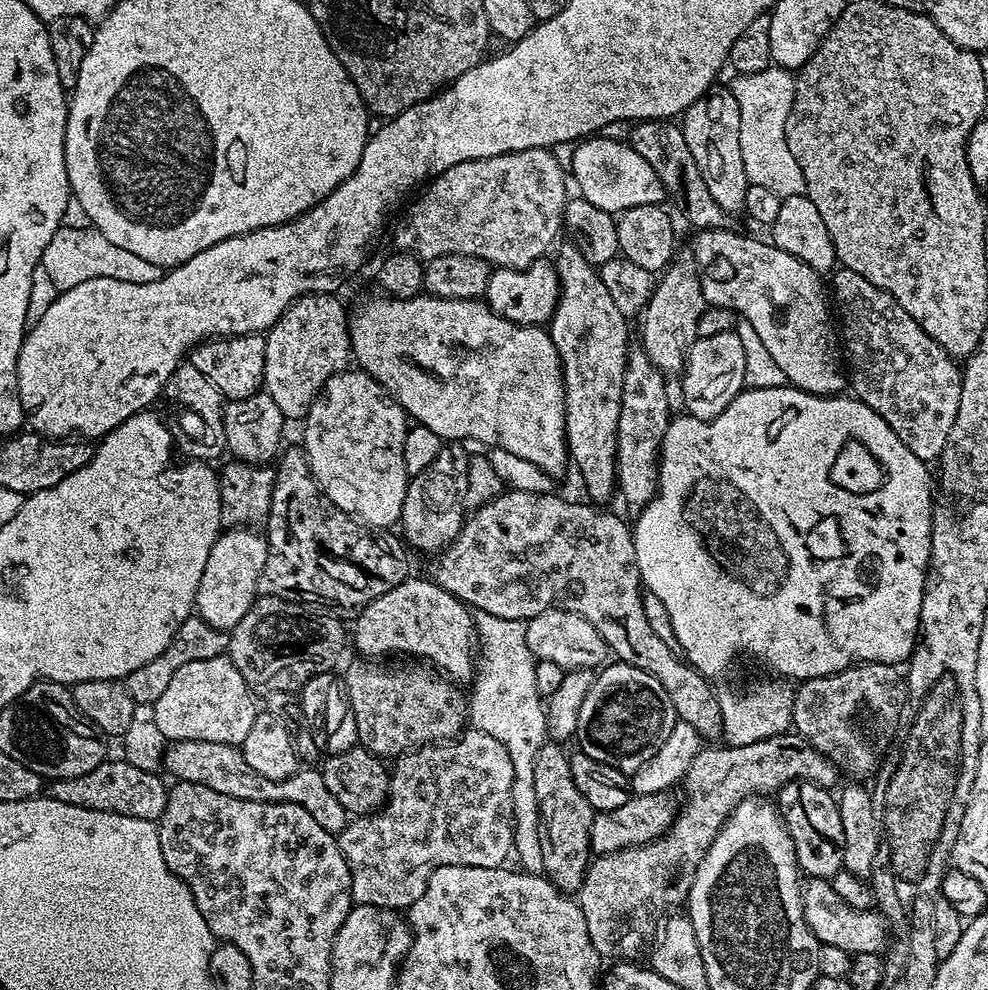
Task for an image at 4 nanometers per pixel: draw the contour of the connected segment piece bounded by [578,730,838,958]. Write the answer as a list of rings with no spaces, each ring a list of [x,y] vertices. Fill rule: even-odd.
[[[795,731],[781,732],[780,735],[771,736],[762,742],[750,742],[750,746],[719,747],[701,747],[698,755],[692,760],[690,770],[682,781],[685,800],[682,800],[679,805],[676,821],[664,835],[651,840],[648,844],[640,844],[637,848],[619,848],[616,852],[597,855],[589,863],[588,872],[578,893],[578,903],[586,918],[586,930],[590,934],[590,942],[594,942],[594,950],[602,958],[608,956],[636,958],[640,951],[641,953],[645,951],[646,937],[650,929],[665,913],[672,910],[667,908],[672,908],[675,904],[683,905],[687,901],[697,866],[702,862],[706,850],[710,850],[714,838],[728,820],[728,815],[743,800],[747,800],[749,796],[779,793],[780,789],[792,780],[809,780],[829,790],[837,787],[836,765],[829,762],[821,752],[814,750],[814,746],[810,746],[808,741]],[[620,920],[636,920],[636,924],[620,924]]]

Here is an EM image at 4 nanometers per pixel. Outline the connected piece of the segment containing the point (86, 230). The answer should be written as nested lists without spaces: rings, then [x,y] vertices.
[[[70,224],[61,226],[55,232],[50,243],[43,250],[41,267],[46,274],[53,279],[54,286],[58,292],[73,289],[79,283],[88,282],[92,278],[115,278],[122,282],[133,282],[139,285],[148,285],[156,282],[164,270],[152,262],[115,246],[108,238],[96,228],[83,226],[84,228],[72,228]]]

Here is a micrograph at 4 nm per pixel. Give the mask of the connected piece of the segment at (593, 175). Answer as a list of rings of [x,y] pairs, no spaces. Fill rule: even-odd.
[[[596,134],[591,137],[585,137],[573,147],[572,168],[570,164],[570,172],[574,174],[574,178],[581,192],[581,197],[588,202],[592,202],[599,209],[606,210],[613,214],[619,214],[627,209],[633,209],[634,206],[642,205],[661,205],[667,197],[667,192],[661,184],[653,169],[651,169],[646,158],[642,158],[632,146],[624,140],[617,137],[610,137],[606,134]]]

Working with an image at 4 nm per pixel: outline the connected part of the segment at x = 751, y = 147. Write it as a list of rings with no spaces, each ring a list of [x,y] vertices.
[[[770,66],[758,74],[737,75],[730,90],[740,107],[740,145],[749,185],[765,188],[776,198],[805,195],[802,170],[786,146],[786,118],[794,102],[796,77],[787,68]]]

